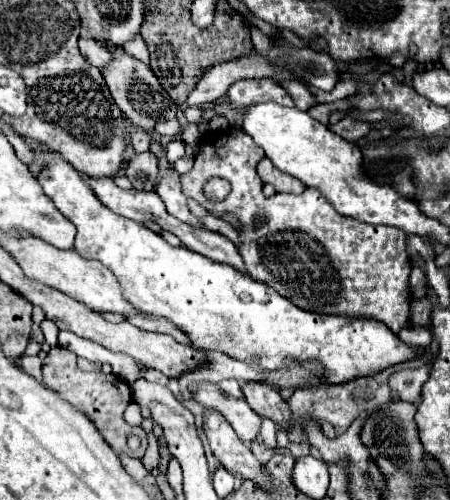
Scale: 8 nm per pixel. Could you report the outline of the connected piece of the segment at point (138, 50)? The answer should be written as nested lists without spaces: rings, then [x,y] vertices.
[[[135,34],[135,38],[131,38],[131,42],[125,46],[125,52],[133,54],[141,62],[149,64],[149,50],[147,50],[147,46],[145,46],[145,42],[143,42],[143,38],[139,34]]]

